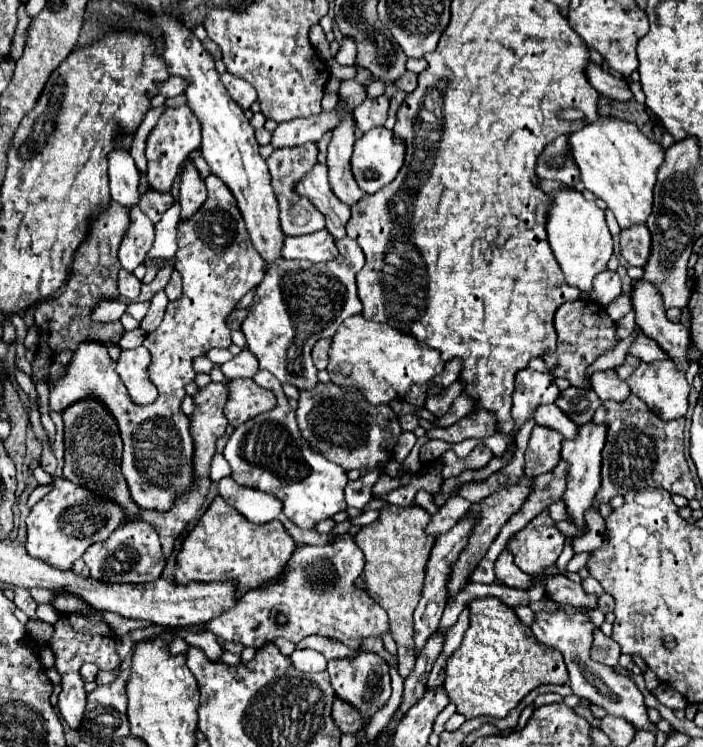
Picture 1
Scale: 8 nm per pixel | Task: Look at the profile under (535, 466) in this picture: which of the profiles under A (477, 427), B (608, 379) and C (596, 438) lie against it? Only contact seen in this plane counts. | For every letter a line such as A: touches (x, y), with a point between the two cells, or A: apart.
A: apart
B: apart
C: touches (560, 448)

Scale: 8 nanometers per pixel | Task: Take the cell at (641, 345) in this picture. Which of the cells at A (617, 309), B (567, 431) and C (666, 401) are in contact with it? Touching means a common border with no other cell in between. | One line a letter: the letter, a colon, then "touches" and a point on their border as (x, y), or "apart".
A: apart
B: apart
C: touches (653, 361)

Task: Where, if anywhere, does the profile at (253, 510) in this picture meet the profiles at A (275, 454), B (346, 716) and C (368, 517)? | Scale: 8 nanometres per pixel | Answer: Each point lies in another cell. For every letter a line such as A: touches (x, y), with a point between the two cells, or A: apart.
A: touches (261, 491)
B: apart
C: apart

